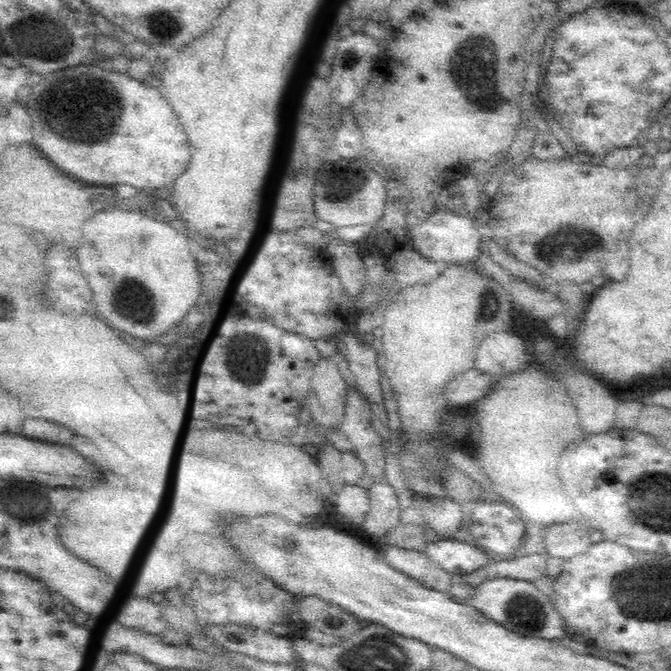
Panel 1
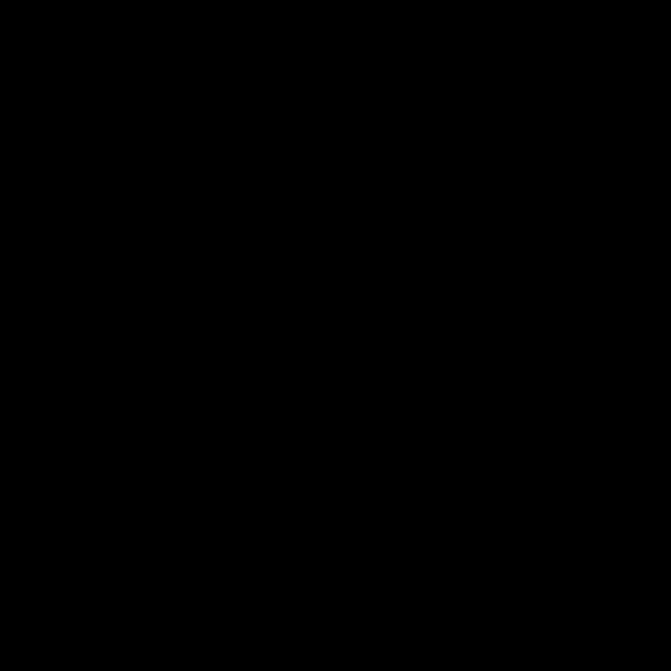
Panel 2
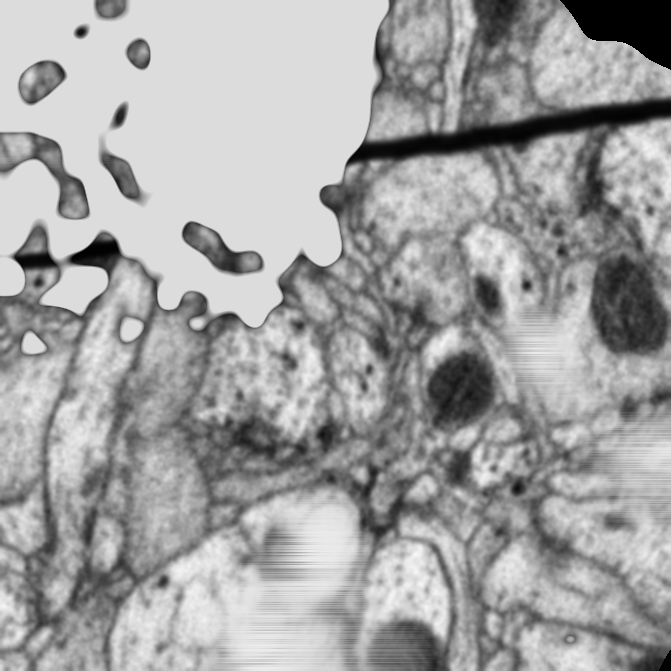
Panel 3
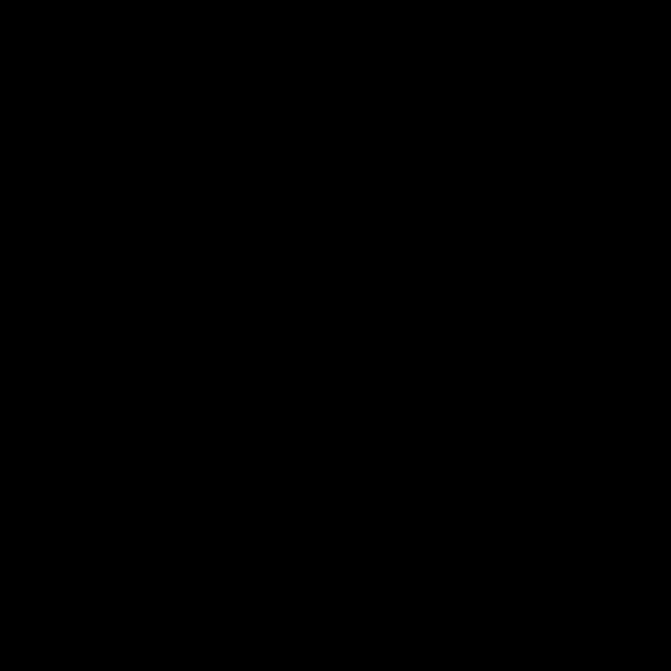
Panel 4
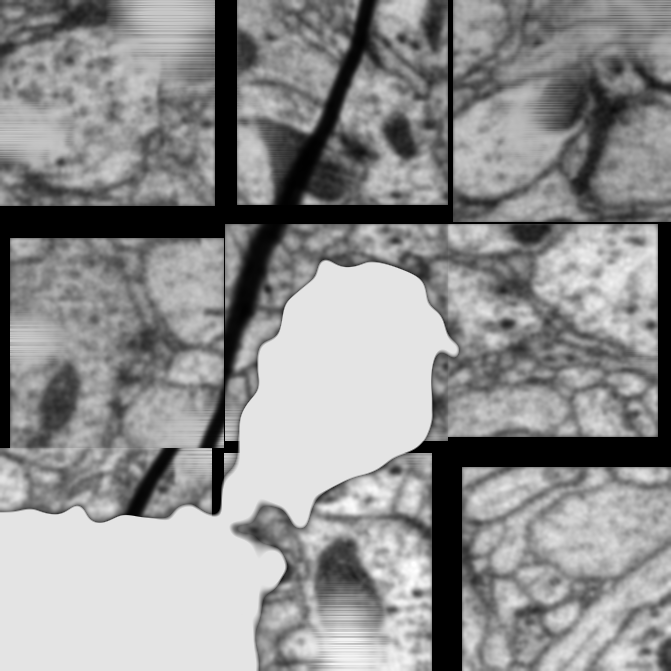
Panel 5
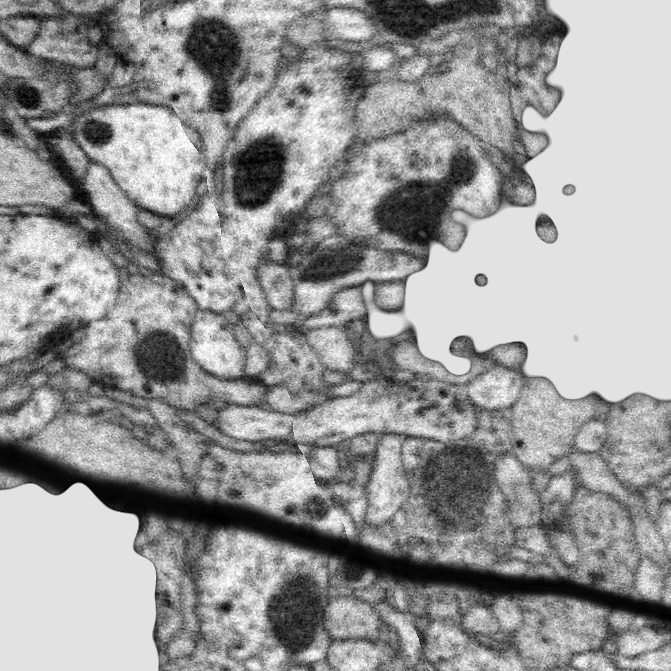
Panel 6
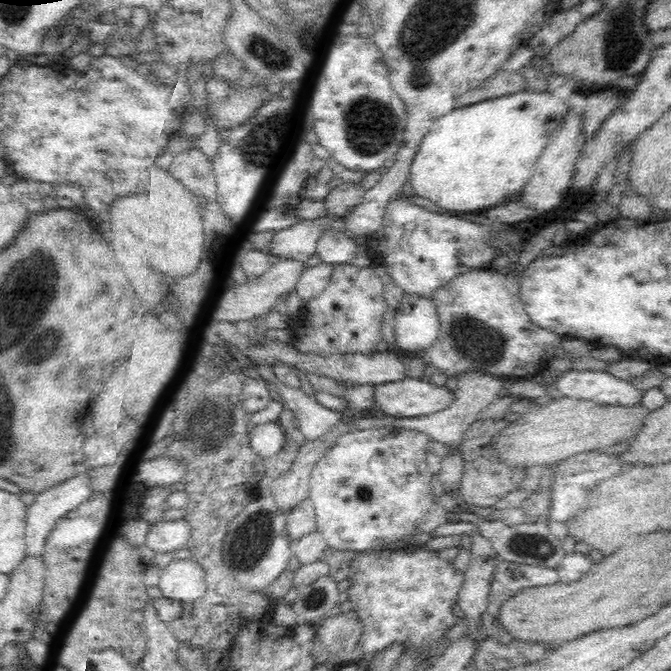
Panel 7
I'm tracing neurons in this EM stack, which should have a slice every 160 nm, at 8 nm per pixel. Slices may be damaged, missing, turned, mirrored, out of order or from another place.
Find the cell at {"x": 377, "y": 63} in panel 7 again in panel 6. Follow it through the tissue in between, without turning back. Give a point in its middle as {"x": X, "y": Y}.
{"x": 276, "y": 158}

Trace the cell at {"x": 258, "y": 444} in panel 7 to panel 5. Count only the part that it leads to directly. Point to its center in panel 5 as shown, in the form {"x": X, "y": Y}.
{"x": 377, "y": 601}

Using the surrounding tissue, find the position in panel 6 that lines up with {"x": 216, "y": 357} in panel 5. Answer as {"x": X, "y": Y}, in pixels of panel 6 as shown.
{"x": 496, "y": 381}

